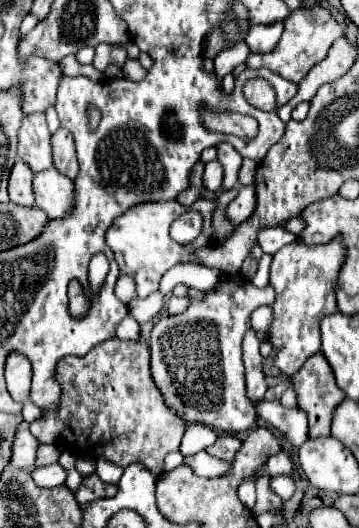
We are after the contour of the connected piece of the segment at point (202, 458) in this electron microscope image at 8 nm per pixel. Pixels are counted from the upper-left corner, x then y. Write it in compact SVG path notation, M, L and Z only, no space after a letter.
M201 451L193 457L185 457L183 461L185 465L191 465L193 471L201 477L221 477L221 475L227 475L229 473L229 465L227 461L221 461L221 459L213 459L211 455L207 455L207 451Z

